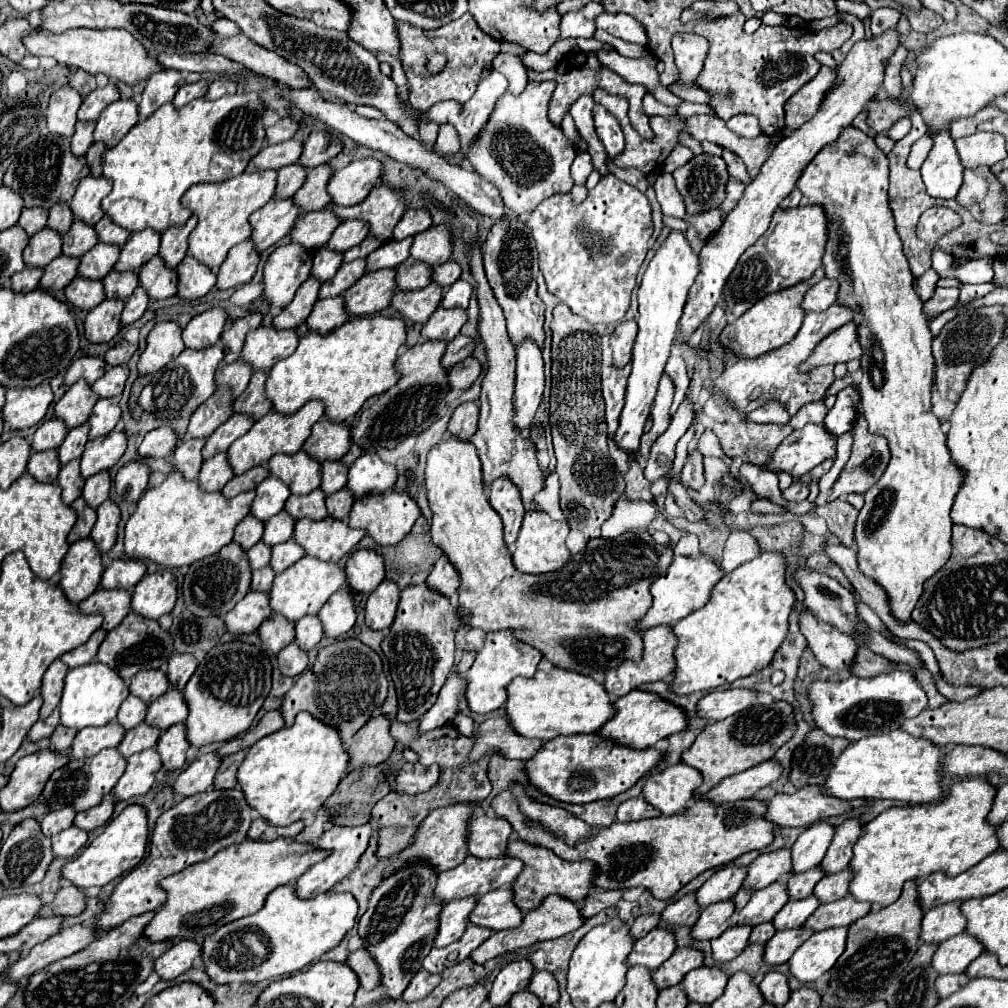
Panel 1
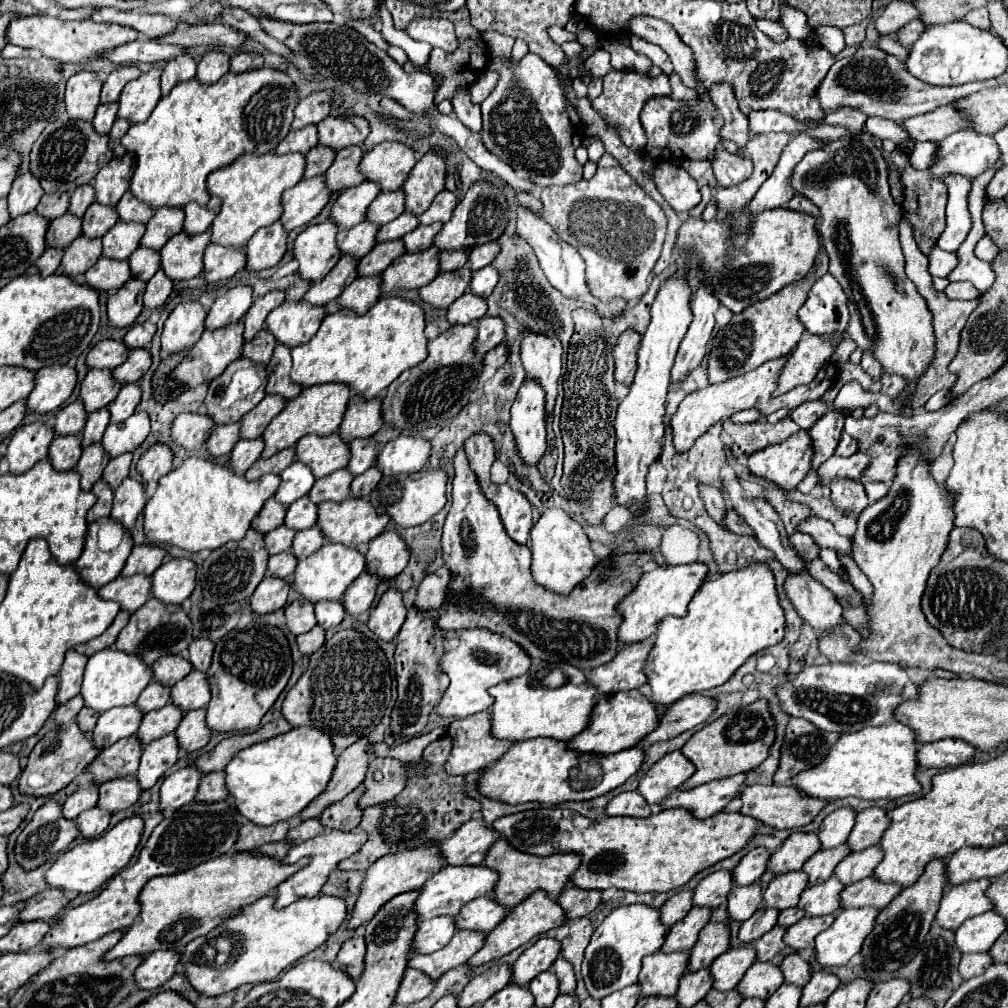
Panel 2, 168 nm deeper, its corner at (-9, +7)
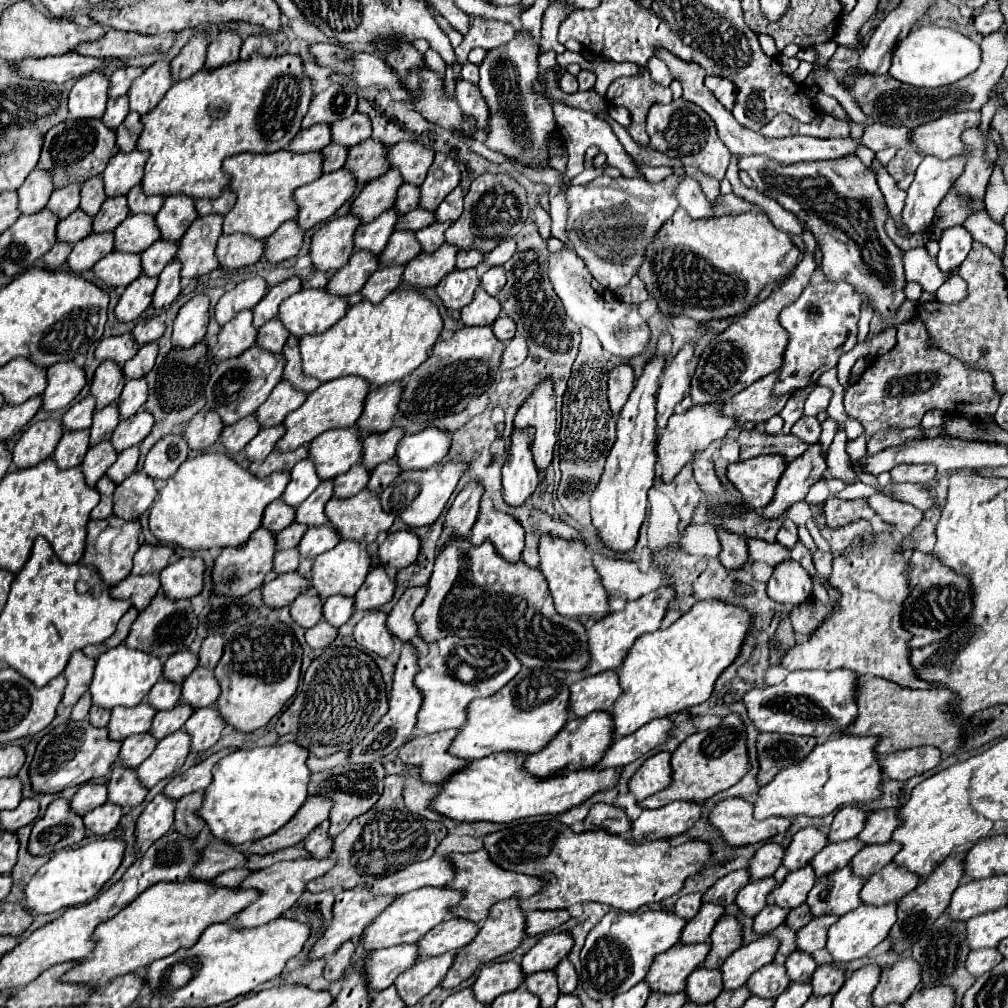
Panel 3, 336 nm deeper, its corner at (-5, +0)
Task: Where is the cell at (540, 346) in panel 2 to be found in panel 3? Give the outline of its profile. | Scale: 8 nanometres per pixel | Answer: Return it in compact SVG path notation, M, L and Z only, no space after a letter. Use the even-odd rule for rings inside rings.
M550 376L542 378L536 384L534 392L518 408L514 424L518 428L536 428L532 454L538 470L546 470L552 462L552 450L556 444L556 394L554 380Z

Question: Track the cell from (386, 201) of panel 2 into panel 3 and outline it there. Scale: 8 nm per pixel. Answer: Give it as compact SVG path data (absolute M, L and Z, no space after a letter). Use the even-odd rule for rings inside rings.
M402 184L398 188L398 194L396 194L396 200L394 200L394 210L398 216L402 216L404 212L410 212L410 210L416 210L416 200L418 200L418 186L410 186L410 184Z

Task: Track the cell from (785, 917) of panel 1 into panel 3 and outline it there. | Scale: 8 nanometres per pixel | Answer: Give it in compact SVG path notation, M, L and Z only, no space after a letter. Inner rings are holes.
M846 866L818 880L808 894L806 904L810 906L812 916L824 916L824 914L844 916L846 912L862 904L858 896L862 886L864 886L864 878L856 878Z

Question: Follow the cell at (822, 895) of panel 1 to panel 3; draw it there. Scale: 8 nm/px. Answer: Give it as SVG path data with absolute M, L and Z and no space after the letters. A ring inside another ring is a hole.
M886 842L886 844L872 844L864 846L850 862L850 868L860 878L870 878L872 874L880 872L900 850L900 844Z

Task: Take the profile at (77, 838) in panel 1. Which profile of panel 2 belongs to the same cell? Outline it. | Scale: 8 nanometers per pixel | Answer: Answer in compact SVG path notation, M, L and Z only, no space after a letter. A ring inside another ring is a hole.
M92 807L92 809L84 811L84 813L80 813L74 821L76 821L82 837L98 837L98 835L102 835L108 829L110 817L112 817L110 811Z

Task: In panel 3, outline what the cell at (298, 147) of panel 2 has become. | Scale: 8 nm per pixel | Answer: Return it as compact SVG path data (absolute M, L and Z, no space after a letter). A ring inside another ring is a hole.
M314 124L312 128L306 128L306 130L300 130L288 150L292 152L320 152L326 144L330 144L330 132L328 132L328 124Z

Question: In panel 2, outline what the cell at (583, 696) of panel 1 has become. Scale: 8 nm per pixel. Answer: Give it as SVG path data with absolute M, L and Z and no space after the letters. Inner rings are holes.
M534 663L528 673L510 681L502 681L488 689L488 693L494 697L490 719L492 735L496 739L522 741L534 737L552 737L558 741L570 741L570 737L576 737L580 729L590 723L590 715L596 703L596 689L588 683L580 669L572 665L562 665L560 669L566 675L566 683L558 689L548 689L540 685Z

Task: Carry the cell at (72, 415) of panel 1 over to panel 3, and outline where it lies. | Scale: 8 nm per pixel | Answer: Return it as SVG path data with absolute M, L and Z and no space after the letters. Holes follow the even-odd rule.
M102 362L90 382L90 396L94 396L96 400L96 410L102 410L116 402L124 384L126 378L122 370L114 362Z

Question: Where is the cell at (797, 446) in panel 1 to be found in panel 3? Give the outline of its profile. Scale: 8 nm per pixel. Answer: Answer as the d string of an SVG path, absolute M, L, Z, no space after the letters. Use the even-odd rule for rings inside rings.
M764 454L752 460L728 464L728 480L740 490L744 504L760 510L772 502L786 466L784 456Z

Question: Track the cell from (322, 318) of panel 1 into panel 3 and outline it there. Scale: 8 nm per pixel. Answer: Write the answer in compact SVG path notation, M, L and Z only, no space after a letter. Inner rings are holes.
M392 266L392 268L380 268L376 270L364 284L364 288L360 290L362 298L372 302L372 304L380 304L392 290L396 290L400 286L400 276L402 276L404 266Z

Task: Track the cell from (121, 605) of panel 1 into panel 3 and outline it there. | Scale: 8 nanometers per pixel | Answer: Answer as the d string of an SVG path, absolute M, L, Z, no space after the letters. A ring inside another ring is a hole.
M144 574L144 576L128 576L124 578L120 584L116 584L110 594L112 598L120 598L120 600L130 600L132 606L142 612L150 600L154 598L154 594L160 588L160 580L156 574Z

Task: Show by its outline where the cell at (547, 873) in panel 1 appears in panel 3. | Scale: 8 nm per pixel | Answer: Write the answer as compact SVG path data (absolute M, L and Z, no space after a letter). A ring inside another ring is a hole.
M484 848L476 850L476 852L468 852L468 854L450 854L450 858L452 858L452 864L456 868L456 880L454 880L454 884L448 884L448 886L466 892L466 898L452 912L460 918L466 918L466 920L472 920L472 922L478 922L478 924L482 920L486 920L490 908L494 904L498 904L500 900L506 900L506 898L524 900L524 898L538 894L546 886L544 878L516 874L516 872L500 868L498 864L492 862L492 858L488 856L488 852Z

